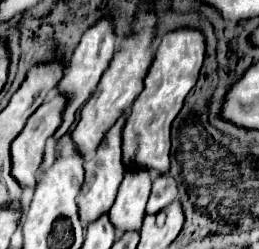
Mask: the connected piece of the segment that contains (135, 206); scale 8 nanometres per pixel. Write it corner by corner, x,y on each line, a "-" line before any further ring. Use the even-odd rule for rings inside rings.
125,168
125,176
119,186
117,200
109,210
109,218
119,232
141,228
149,190
151,190
149,170
141,170
141,168
127,170

